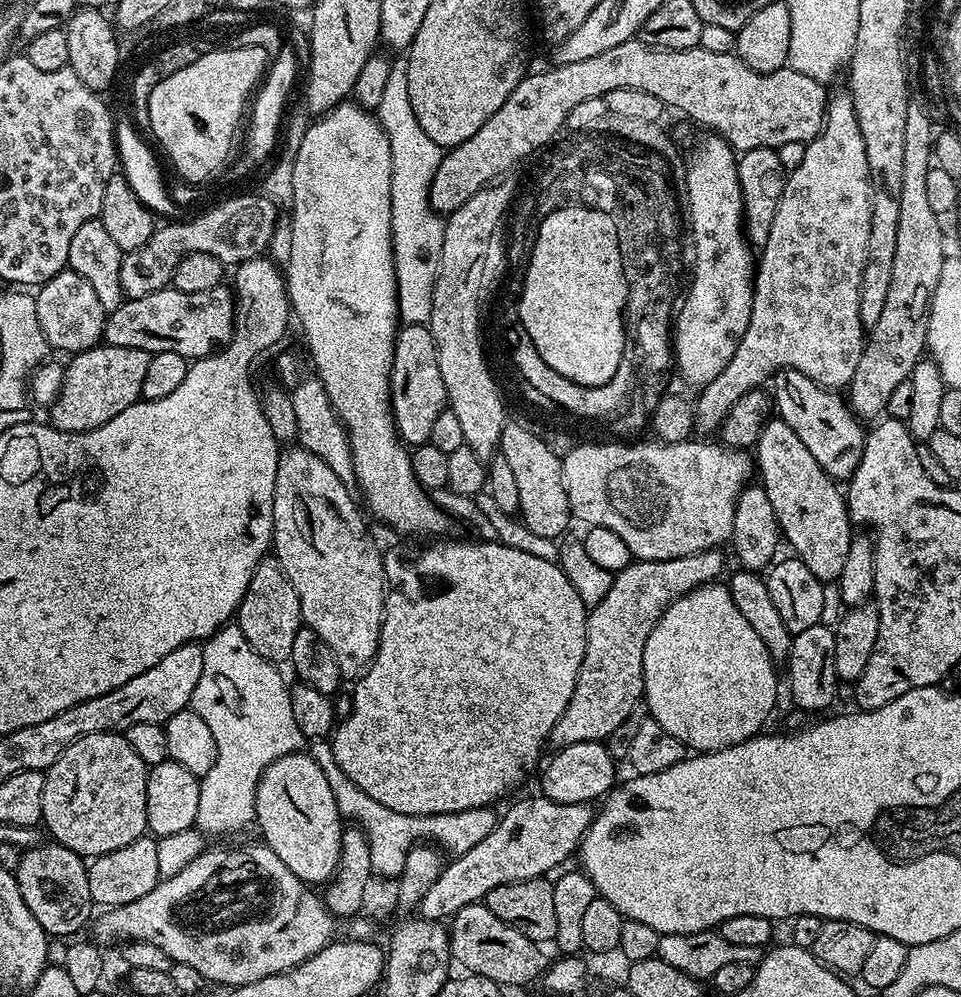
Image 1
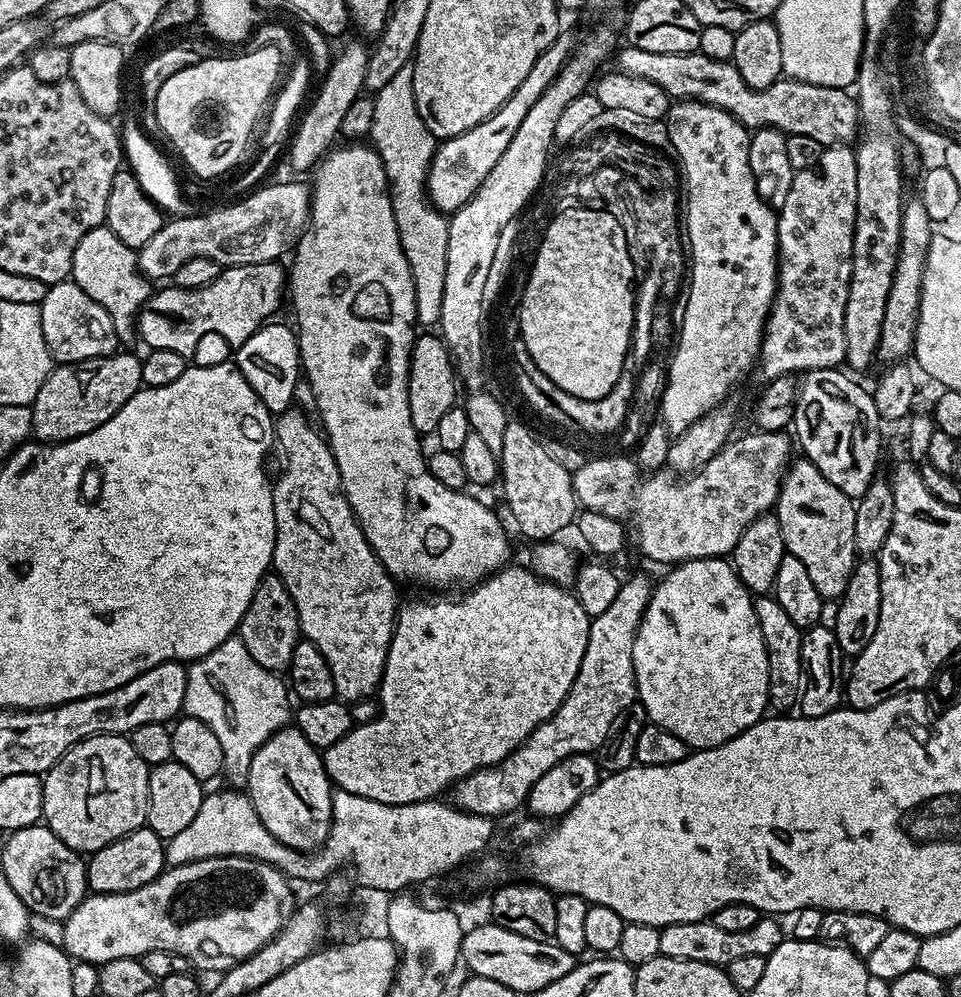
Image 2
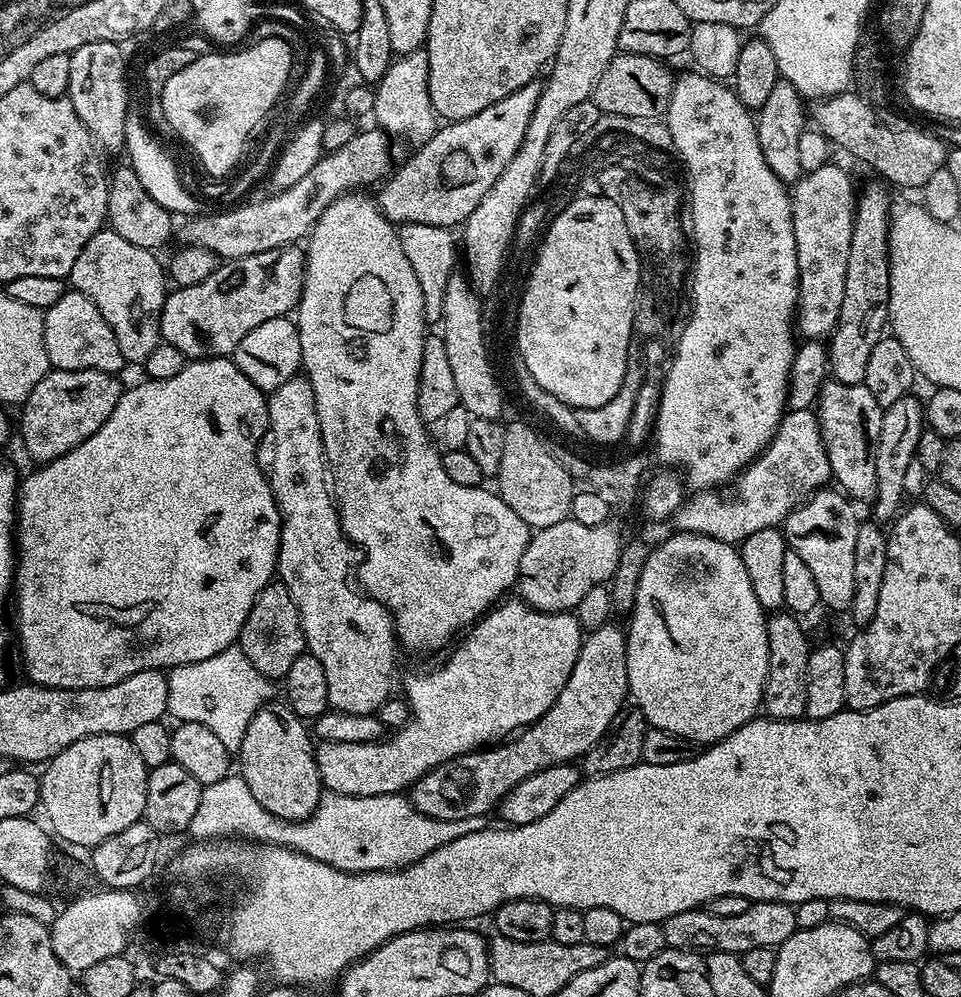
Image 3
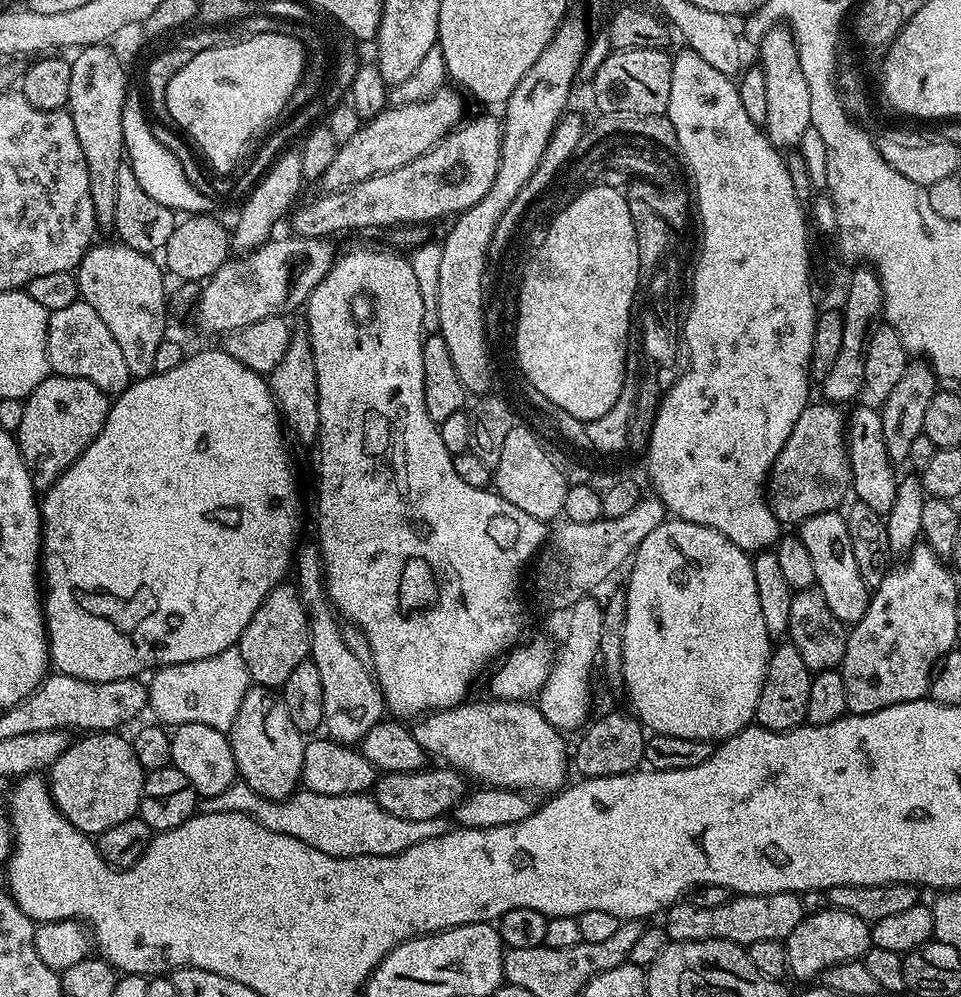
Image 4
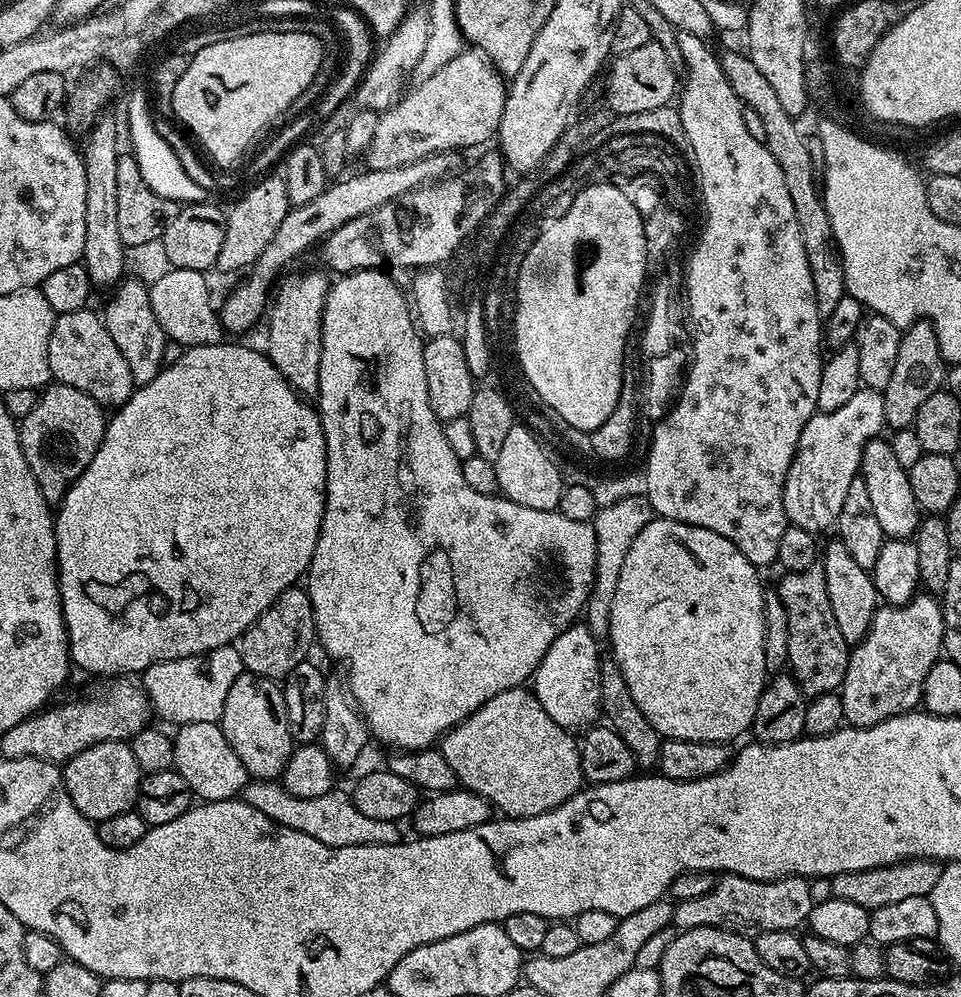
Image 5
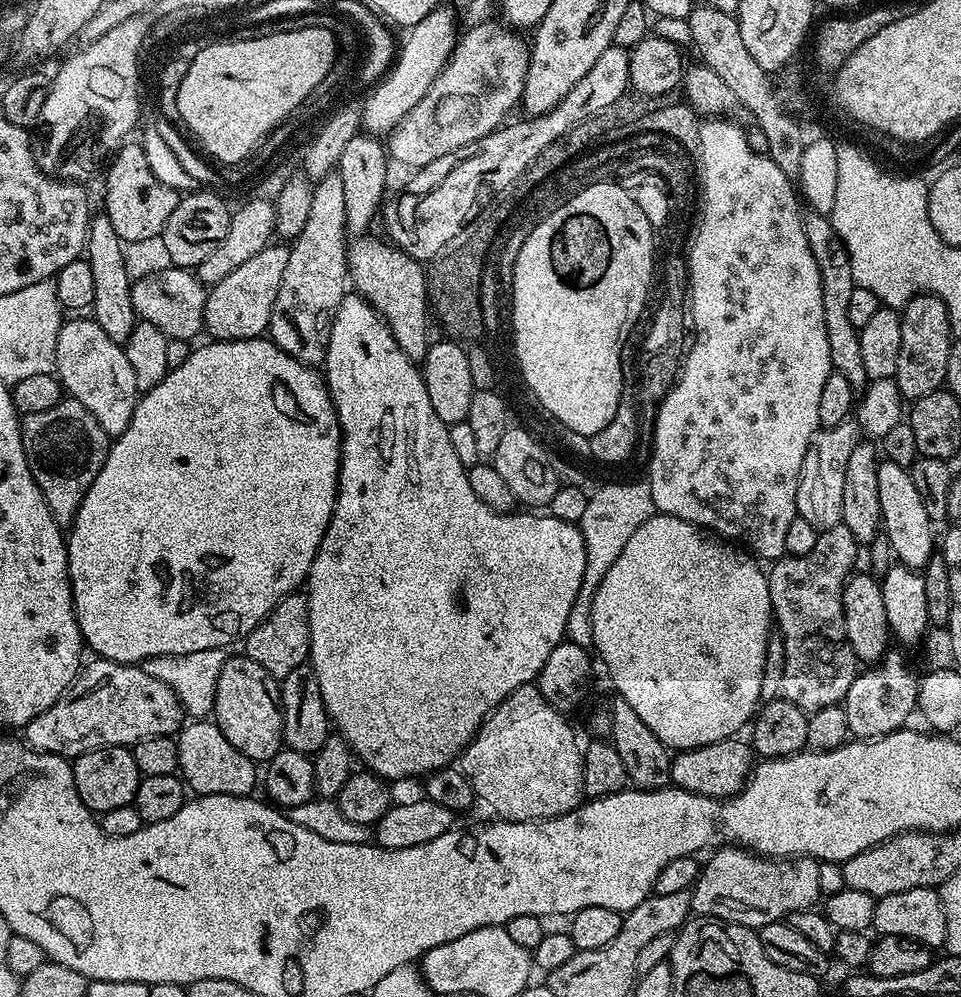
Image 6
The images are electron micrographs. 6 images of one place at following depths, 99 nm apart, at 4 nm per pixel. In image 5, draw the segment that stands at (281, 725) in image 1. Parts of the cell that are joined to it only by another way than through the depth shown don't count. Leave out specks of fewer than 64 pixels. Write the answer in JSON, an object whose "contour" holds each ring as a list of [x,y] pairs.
{"contour":[[[227,644],[190,658],[174,658],[150,665],[142,674],[142,687],[152,703],[153,713],[169,720],[172,726],[190,722],[215,724],[222,714],[222,706],[226,706],[226,694],[230,694],[234,678],[244,672],[239,647]]]}

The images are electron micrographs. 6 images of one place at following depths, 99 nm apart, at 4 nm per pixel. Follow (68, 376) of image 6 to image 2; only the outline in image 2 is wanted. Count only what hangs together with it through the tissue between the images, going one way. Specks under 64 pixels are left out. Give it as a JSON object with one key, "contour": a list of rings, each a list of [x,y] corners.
{"contour":[[[71,279],[51,285],[39,308],[42,336],[57,365],[110,356],[121,347],[114,322],[110,322],[110,314],[106,314],[106,310],[102,310],[102,306],[98,306],[98,302],[94,302],[94,298],[73,284]]]}

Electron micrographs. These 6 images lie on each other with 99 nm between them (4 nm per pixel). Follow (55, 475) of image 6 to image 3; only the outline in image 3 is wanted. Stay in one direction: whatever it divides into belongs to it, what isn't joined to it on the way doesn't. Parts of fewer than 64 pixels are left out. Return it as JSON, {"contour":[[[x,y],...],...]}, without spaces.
{"contour":[[[61,368],[49,370],[41,381],[31,390],[29,396],[22,403],[18,412],[18,440],[24,443],[24,448],[36,459],[37,465],[49,464],[54,458],[62,458],[74,446],[86,442],[94,430],[114,414],[114,406],[118,406],[122,385],[121,377],[102,370],[62,370]]]}

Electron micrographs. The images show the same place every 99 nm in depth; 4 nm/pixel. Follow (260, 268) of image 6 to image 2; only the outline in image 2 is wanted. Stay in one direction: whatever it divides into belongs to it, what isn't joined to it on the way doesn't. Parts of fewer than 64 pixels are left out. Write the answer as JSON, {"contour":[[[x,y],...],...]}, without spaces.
{"contour":[[[568,30],[561,31],[560,36],[546,50],[542,50],[542,55],[538,57],[538,62],[534,62],[534,70],[526,74],[526,79],[522,86],[512,95],[497,112],[490,114],[478,126],[466,130],[466,134],[458,134],[449,140],[442,140],[437,143],[436,153],[432,159],[432,165],[428,167],[428,183],[426,185],[426,195],[432,202],[432,206],[439,212],[451,214],[457,212],[463,204],[486,182],[486,174],[494,170],[494,165],[498,163],[498,158],[506,151],[506,146],[510,146],[510,138],[514,138],[518,126],[522,126],[522,118],[530,114],[530,106],[538,102],[538,98],[558,78],[562,66],[572,55],[574,39]]]}

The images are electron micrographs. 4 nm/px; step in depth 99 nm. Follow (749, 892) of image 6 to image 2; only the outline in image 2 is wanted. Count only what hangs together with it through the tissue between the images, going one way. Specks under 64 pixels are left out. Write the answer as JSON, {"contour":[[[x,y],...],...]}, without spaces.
{"contour":[[[768,914],[761,915],[760,920],[750,926],[750,930],[718,930],[711,919],[668,924],[660,929],[660,955],[721,966],[726,966],[734,962],[734,958],[742,958],[745,954],[758,954],[766,958],[774,950],[778,950],[778,946],[786,939],[785,925],[780,925],[776,920],[779,919]]]}

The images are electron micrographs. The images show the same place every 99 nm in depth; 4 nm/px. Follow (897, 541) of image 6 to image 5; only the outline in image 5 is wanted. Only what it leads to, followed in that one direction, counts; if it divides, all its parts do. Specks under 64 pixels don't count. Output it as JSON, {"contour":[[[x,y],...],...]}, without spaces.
{"contour":[[[877,438],[866,442],[860,459],[859,479],[866,482],[874,514],[882,526],[885,537],[900,540],[915,537],[922,519],[922,509],[914,498],[914,490],[910,490],[908,469],[902,466],[902,462],[898,462],[891,439]]]}

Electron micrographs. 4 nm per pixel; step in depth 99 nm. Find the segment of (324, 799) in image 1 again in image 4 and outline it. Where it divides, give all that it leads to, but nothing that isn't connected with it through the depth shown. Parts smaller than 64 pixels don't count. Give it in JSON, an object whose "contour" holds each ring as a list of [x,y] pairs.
{"contour":[[[249,688],[246,698],[242,698],[242,706],[238,706],[238,718],[234,718],[226,735],[234,750],[239,779],[248,784],[250,790],[267,800],[285,800],[301,787],[306,736],[290,719],[290,710],[286,710],[283,695],[270,688]]]}

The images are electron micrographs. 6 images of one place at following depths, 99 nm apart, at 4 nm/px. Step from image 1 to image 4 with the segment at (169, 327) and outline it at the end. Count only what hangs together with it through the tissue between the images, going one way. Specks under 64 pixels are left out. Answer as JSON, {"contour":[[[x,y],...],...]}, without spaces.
{"contour":[[[287,235],[281,240],[268,240],[253,252],[233,255],[213,276],[203,281],[194,300],[196,324],[202,331],[233,332],[262,318],[289,314],[299,304],[300,307],[307,305],[309,294],[335,264],[338,248],[323,236]]]}

